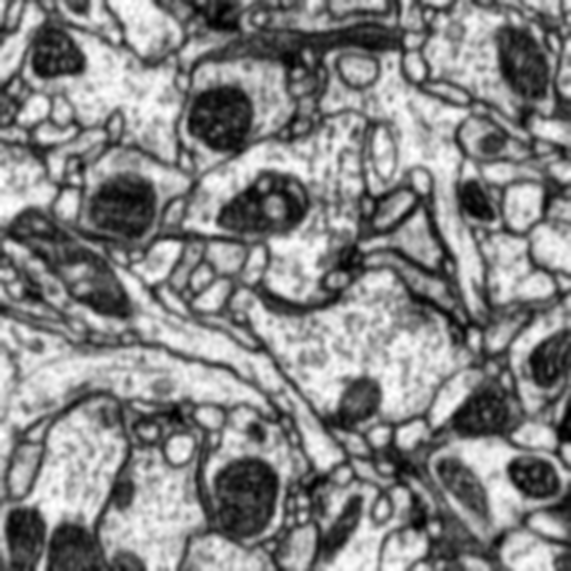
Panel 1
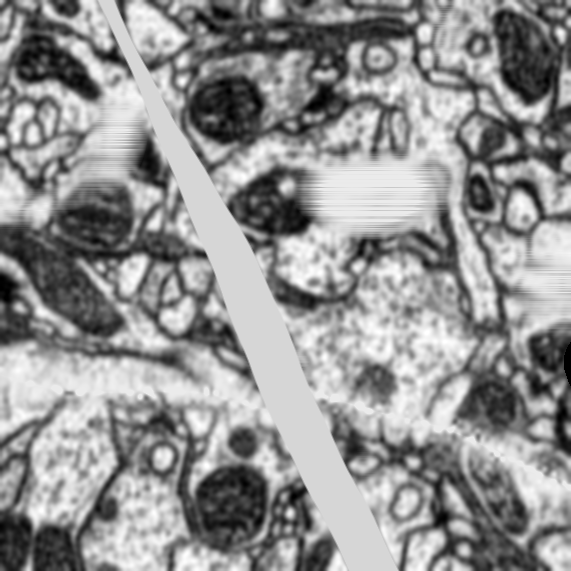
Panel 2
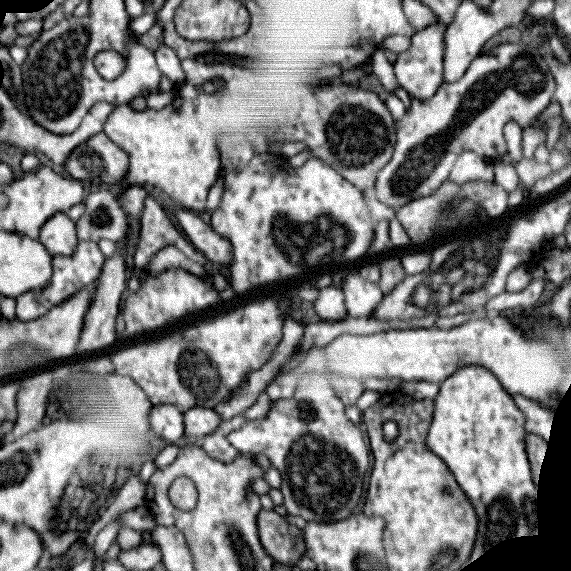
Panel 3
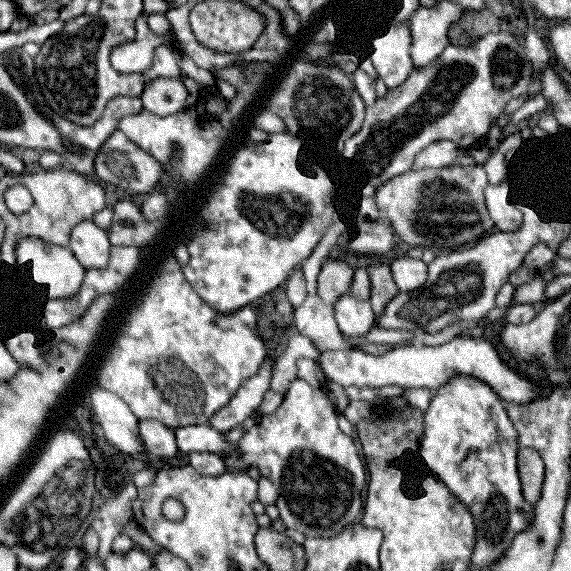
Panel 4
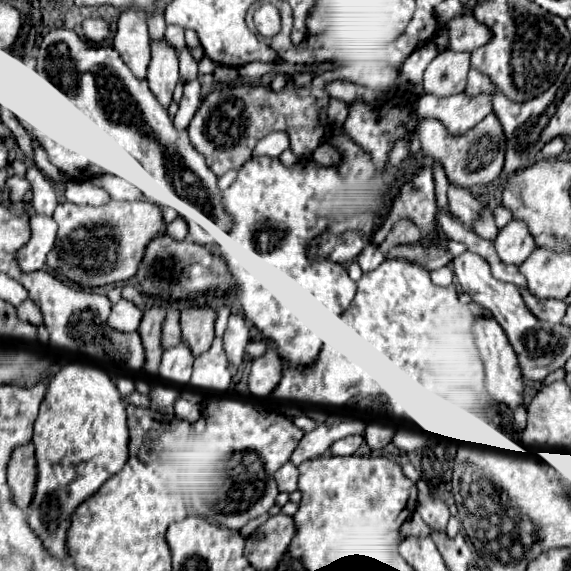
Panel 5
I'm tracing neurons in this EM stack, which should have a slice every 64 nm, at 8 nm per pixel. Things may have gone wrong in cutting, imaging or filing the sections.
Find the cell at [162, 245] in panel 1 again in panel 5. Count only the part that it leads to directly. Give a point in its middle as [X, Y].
[124, 316]

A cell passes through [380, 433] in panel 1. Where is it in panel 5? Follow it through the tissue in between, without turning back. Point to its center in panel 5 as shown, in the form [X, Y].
[317, 442]

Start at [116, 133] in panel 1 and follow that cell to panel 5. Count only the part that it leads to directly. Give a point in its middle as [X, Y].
[120, 188]

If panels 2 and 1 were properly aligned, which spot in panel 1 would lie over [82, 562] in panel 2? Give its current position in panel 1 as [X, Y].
[97, 550]

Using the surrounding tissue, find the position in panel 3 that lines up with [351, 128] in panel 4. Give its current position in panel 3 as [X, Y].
[381, 155]

